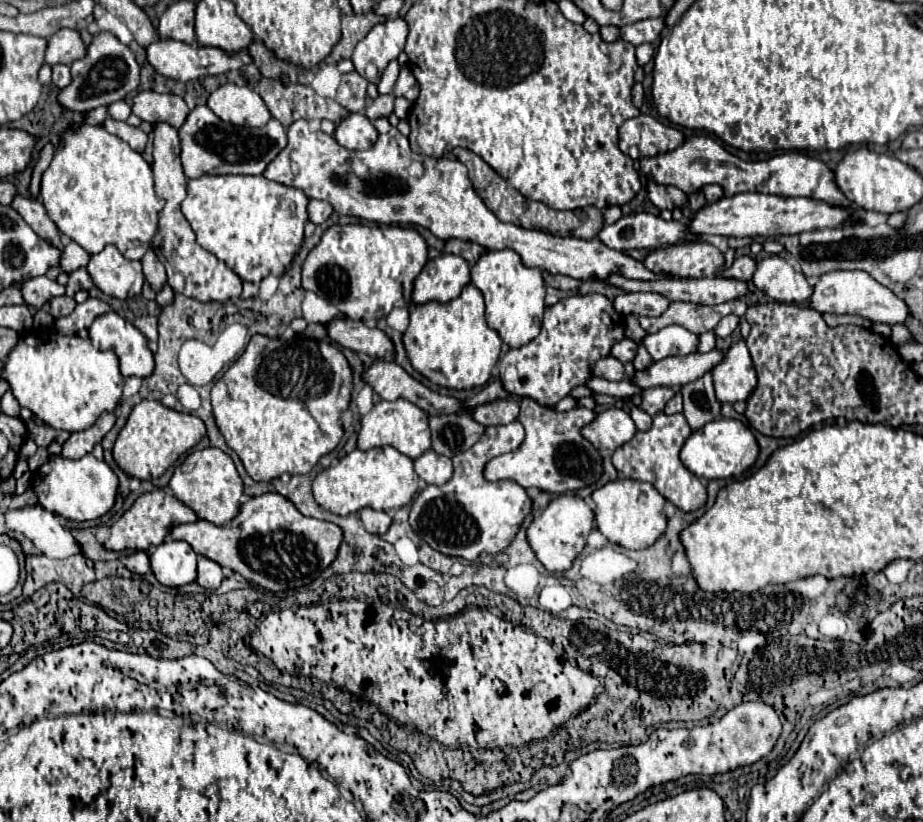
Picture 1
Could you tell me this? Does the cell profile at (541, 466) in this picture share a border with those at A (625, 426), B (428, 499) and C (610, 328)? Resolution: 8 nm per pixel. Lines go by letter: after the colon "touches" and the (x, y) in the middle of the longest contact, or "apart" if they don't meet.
A: touches (586, 438)
B: touches (503, 454)
C: touches (538, 403)

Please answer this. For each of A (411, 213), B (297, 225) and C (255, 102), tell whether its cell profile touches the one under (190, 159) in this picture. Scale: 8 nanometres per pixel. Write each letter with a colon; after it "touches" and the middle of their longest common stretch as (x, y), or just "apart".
A: touches (279, 152)
B: touches (225, 174)
C: touches (233, 124)

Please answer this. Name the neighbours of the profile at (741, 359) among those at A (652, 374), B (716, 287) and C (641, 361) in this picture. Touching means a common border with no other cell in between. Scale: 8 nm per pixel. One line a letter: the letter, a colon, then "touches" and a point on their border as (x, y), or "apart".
A: touches (721, 360)
B: apart
C: apart

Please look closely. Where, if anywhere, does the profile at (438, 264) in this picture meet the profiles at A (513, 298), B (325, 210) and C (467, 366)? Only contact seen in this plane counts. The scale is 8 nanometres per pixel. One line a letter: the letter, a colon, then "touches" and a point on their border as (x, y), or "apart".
A: touches (470, 273)
B: apart
C: touches (440, 301)

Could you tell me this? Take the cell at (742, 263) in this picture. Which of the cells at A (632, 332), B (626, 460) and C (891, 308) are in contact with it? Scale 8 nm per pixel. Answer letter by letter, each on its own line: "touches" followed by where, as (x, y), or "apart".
A: apart
B: apart
C: apart

